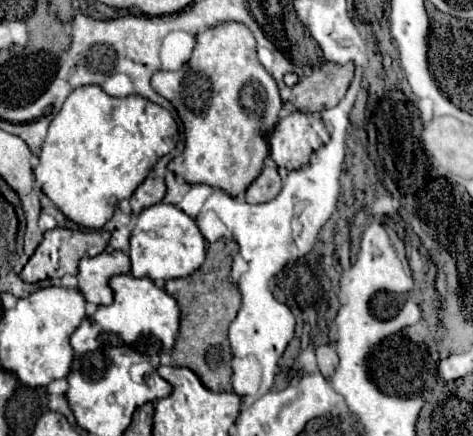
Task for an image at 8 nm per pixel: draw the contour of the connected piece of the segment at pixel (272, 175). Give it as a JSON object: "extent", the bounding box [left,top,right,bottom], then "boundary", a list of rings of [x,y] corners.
{"extent":[245,158,283,204],"boundary":[[[267,158],[265,160],[265,168],[263,172],[259,174],[259,178],[247,188],[245,192],[245,200],[249,204],[261,204],[261,202],[269,202],[273,200],[283,188],[283,182],[279,178],[279,172],[277,172],[277,164]]]}

